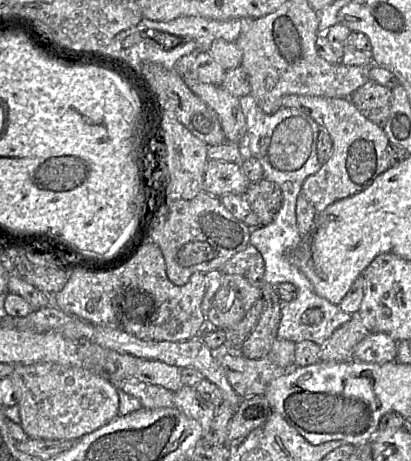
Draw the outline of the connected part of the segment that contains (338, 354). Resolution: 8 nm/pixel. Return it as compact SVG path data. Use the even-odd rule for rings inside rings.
M358 312L351 316L348 322L337 328L321 345L320 361L350 362L354 360L355 346L369 334L369 331L363 325Z

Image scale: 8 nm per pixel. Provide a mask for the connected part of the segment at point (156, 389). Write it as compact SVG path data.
M109 379L109 381L117 390L136 397L145 409L174 407L174 393L164 387L137 379Z

